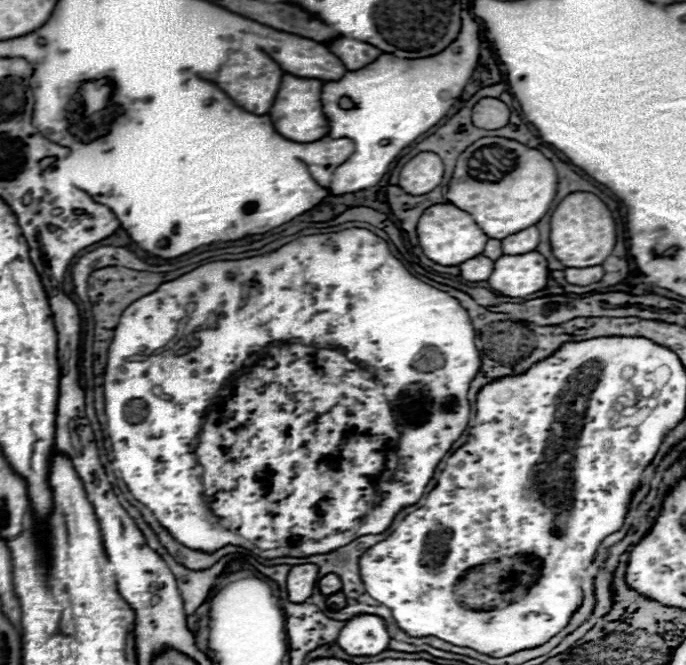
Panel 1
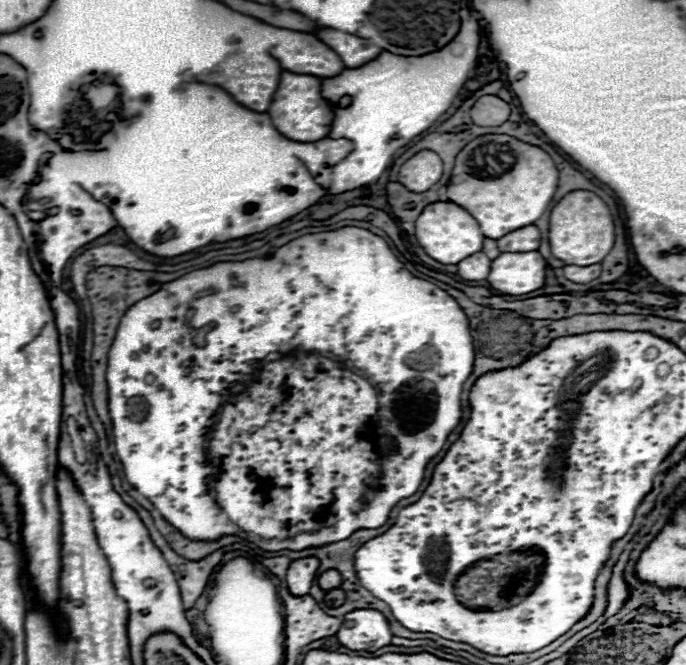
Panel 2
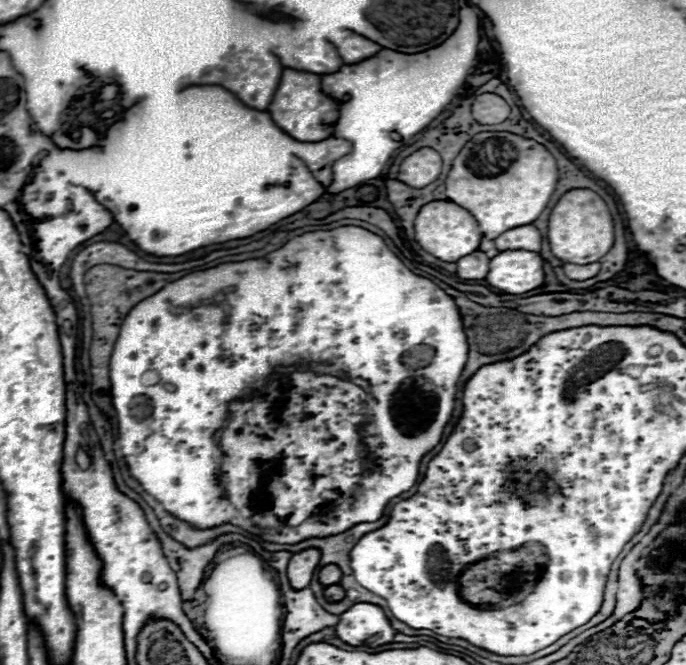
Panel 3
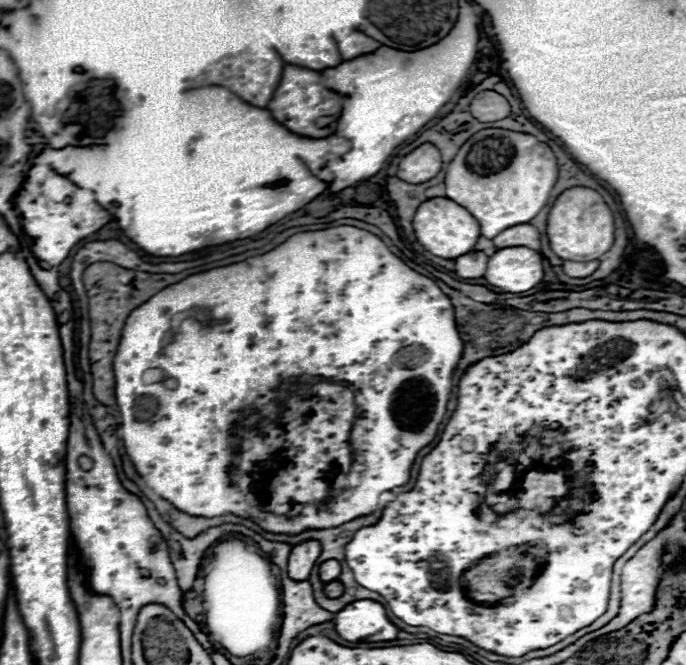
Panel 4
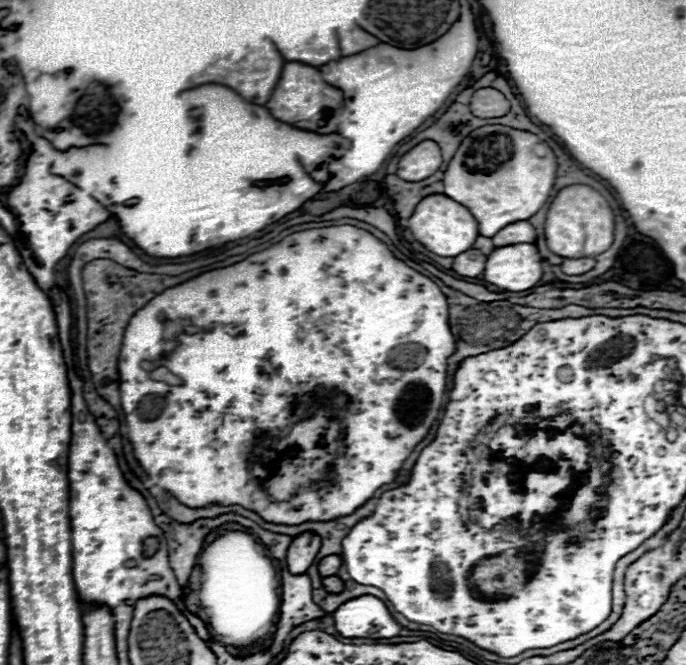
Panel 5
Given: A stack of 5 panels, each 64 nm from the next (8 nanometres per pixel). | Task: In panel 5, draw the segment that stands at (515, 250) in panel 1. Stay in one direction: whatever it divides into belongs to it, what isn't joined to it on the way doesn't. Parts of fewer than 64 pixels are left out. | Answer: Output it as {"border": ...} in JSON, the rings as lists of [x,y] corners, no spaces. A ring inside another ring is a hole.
{"border":[[[526,220],[520,224],[510,224],[508,228],[502,228],[494,238],[494,246],[510,246],[510,244],[520,244],[520,242],[536,242],[536,230],[534,226]]]}

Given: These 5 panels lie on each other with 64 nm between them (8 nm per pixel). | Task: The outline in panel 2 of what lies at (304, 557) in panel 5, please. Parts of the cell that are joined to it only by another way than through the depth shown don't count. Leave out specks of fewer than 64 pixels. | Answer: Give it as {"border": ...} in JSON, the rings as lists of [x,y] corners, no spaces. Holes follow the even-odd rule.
{"border":[[[314,556],[292,560],[288,574],[286,574],[286,582],[288,582],[288,590],[294,596],[304,596],[310,592],[310,586],[316,578],[316,572],[318,572],[318,564],[320,562]]]}

